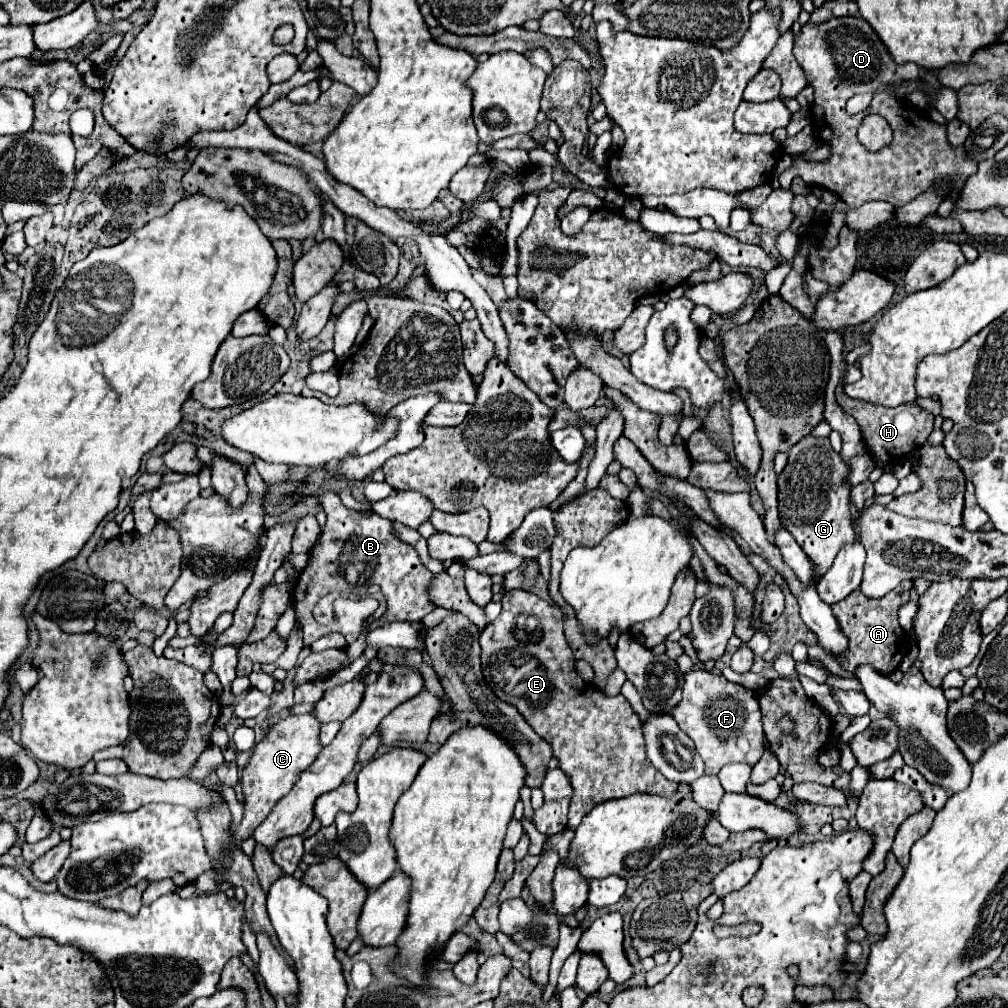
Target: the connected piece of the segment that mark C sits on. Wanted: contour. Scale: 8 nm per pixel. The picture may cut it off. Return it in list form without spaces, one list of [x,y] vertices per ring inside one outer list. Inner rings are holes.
[[[314,713],[306,715],[290,715],[278,721],[270,733],[254,747],[250,763],[242,775],[242,791],[244,791],[244,819],[238,827],[232,827],[232,835],[236,843],[250,837],[254,829],[268,817],[274,809],[276,801],[290,793],[300,773],[314,763],[314,757],[322,751],[320,743],[320,721]]]

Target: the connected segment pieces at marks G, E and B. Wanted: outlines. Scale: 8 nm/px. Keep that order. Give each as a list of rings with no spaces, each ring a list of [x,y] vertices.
[[[808,435],[798,441],[790,453],[784,471],[778,475],[778,503],[780,521],[786,531],[798,541],[798,545],[816,563],[816,579],[822,577],[836,553],[846,545],[856,541],[852,519],[850,519],[850,487],[848,487],[850,467],[842,461],[830,445],[828,437]]]
[[[512,589],[506,591],[502,597],[500,617],[482,631],[480,645],[484,679],[488,681],[490,689],[502,701],[512,703],[522,713],[522,717],[532,725],[532,729],[552,745],[554,755],[560,759],[560,769],[568,773],[574,785],[568,827],[576,829],[582,817],[604,801],[628,797],[632,793],[656,793],[668,797],[676,791],[676,783],[668,781],[666,777],[660,777],[660,773],[656,773],[656,769],[648,765],[644,757],[644,739],[640,733],[640,717],[630,707],[626,697],[624,695],[606,697],[602,695],[602,691],[586,687],[588,683],[580,679],[580,675],[574,669],[572,649],[564,637],[562,623],[564,619],[560,607],[540,599],[530,591]]]
[[[322,491],[316,495],[324,507],[328,521],[322,535],[316,539],[314,547],[308,553],[308,563],[300,571],[294,585],[294,611],[296,621],[314,623],[312,609],[328,593],[366,593],[370,585],[378,585],[386,597],[386,613],[367,627],[369,631],[390,625],[394,621],[420,623],[424,615],[436,609],[436,603],[430,599],[430,581],[432,573],[422,565],[418,551],[394,535],[394,523],[372,513],[372,511],[354,511],[340,503],[338,495]]]

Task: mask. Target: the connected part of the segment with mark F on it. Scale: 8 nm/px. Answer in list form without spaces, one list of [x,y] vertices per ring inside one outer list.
[[[690,671],[684,675],[682,699],[674,707],[672,717],[678,721],[680,729],[694,739],[698,755],[706,763],[706,775],[716,775],[728,763],[746,763],[754,767],[764,753],[764,715],[758,707],[756,693],[714,673]]]

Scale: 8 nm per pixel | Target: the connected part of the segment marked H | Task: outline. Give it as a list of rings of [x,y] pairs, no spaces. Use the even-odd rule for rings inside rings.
[[[844,385],[836,387],[836,401],[842,407],[842,411],[850,417],[854,417],[862,429],[862,437],[868,445],[868,451],[872,457],[878,457],[884,463],[890,463],[894,457],[904,457],[912,449],[918,449],[926,443],[928,435],[934,431],[934,417],[928,411],[922,411],[916,403],[902,403],[898,407],[880,407],[870,401],[852,399],[844,393]]]

